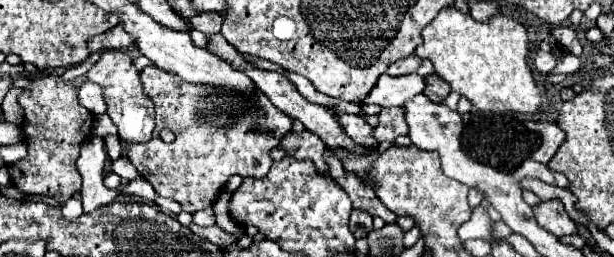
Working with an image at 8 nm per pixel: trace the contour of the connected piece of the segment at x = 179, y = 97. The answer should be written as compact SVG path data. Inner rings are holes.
M157 66L143 68L141 82L145 94L155 104L157 126L149 142L127 146L127 158L159 196L173 198L189 214L213 206L235 174L251 178L267 176L273 164L271 150L293 128L293 120L275 108L261 90L255 90L255 96L249 100L229 88L191 84ZM163 128L175 134L175 142L165 144L161 140L159 132Z

